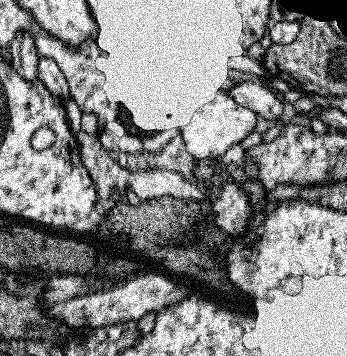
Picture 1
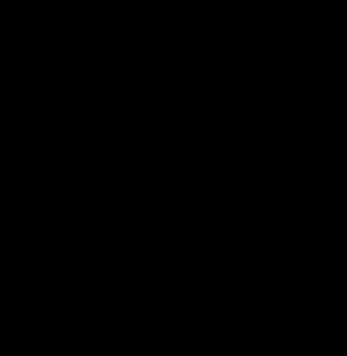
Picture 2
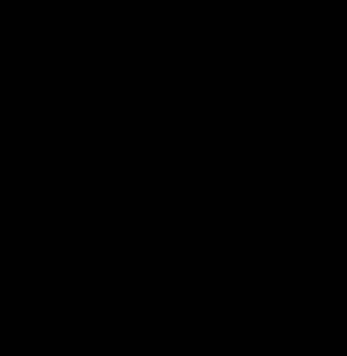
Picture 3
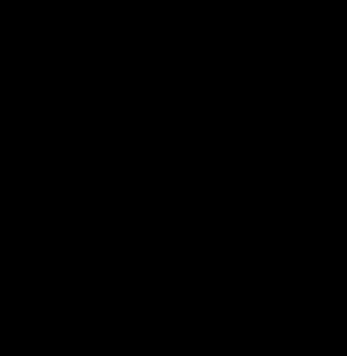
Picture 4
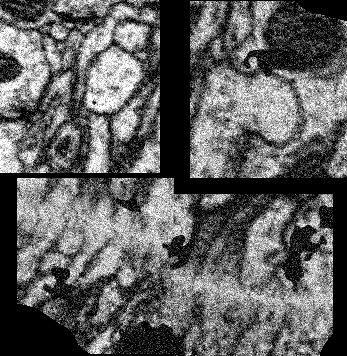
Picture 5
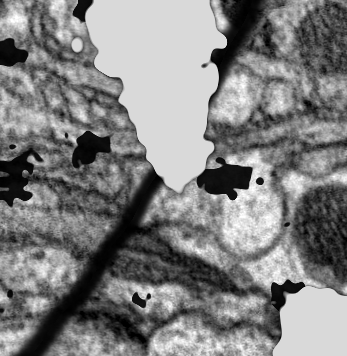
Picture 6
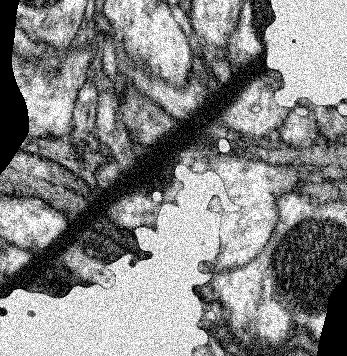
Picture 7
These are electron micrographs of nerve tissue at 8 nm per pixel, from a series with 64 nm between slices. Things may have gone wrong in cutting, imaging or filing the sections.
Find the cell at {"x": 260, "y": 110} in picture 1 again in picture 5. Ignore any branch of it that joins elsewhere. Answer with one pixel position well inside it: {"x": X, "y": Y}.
{"x": 132, "y": 34}

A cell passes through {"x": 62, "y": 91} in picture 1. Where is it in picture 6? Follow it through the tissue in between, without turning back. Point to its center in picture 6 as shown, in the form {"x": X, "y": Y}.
{"x": 79, "y": 110}

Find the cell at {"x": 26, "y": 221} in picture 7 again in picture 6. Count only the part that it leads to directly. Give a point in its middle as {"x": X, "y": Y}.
{"x": 47, "y": 267}

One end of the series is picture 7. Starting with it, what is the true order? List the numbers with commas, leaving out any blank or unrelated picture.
7, 6, 5, 1

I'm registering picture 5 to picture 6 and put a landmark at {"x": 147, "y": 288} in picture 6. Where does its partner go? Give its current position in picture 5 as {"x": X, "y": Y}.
{"x": 247, "y": 256}

